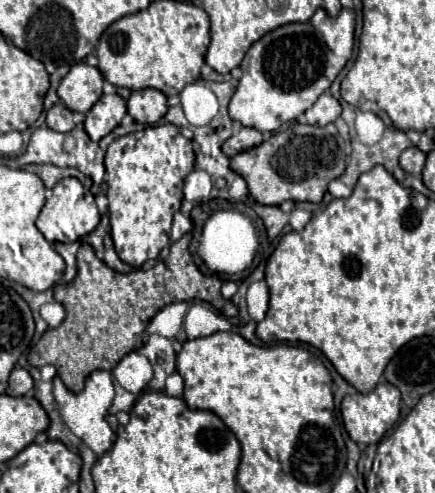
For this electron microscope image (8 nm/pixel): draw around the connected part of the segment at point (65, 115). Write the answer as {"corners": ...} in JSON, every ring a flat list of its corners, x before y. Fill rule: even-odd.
{"corners":[[56,103,56,105,48,111,48,115,46,115,46,123,48,123,50,129,60,131,60,133,72,131,72,127,74,127,72,111,70,111,64,103]]}

